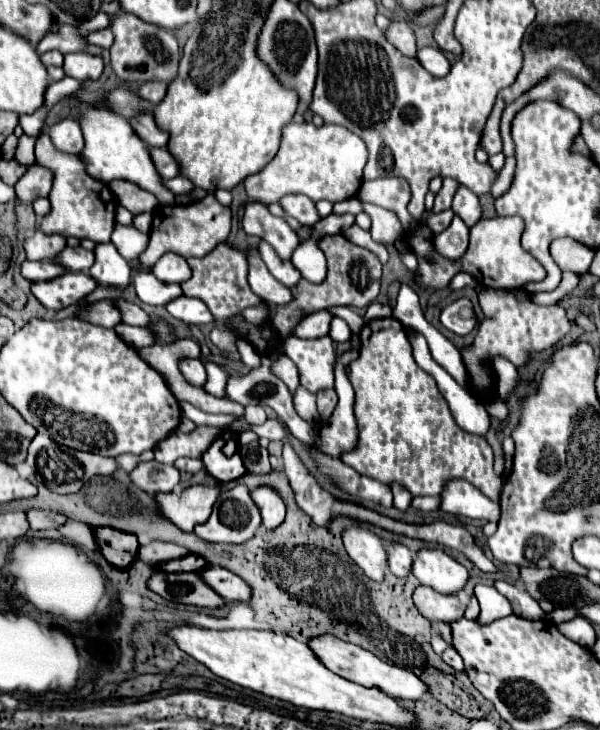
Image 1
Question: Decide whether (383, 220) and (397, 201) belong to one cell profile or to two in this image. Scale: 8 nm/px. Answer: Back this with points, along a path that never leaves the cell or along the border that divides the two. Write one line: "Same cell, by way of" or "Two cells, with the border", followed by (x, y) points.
Two cells, with the border (363, 204), (374, 204), (380, 207), (386, 207), (387, 210), (394, 211), (394, 213), (396, 213), (396, 215), (400, 218), (405, 233)

